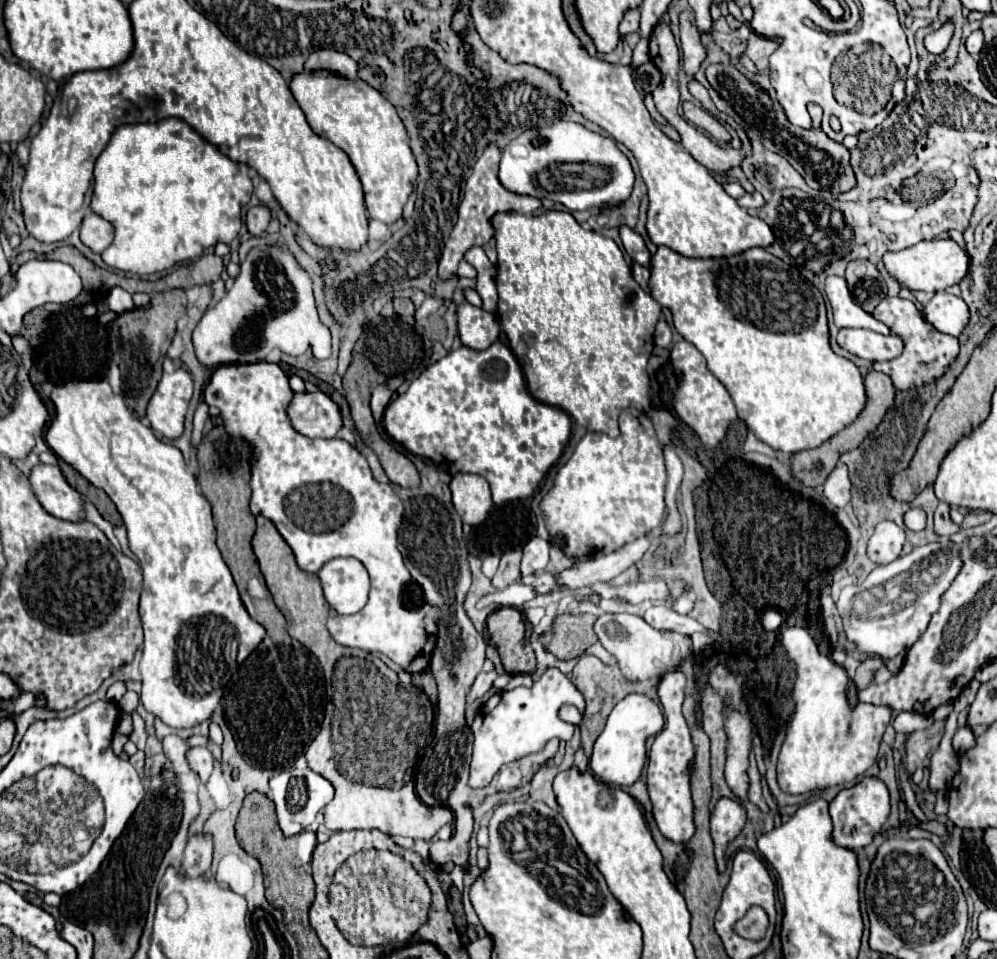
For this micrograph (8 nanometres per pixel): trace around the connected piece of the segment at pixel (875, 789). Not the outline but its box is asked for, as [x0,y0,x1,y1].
[829,777,889,849]

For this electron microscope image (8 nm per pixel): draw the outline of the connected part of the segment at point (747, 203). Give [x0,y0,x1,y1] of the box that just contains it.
[737,191,765,209]

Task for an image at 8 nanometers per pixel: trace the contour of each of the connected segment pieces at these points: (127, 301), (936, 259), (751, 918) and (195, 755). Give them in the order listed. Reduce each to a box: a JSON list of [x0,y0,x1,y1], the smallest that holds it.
[[107,287,133,313],[883,239,971,291],[735,907,769,941],[187,747,213,783]]

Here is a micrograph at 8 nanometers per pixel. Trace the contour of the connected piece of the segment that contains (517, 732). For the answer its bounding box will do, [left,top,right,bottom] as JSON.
[469,667,583,787]

